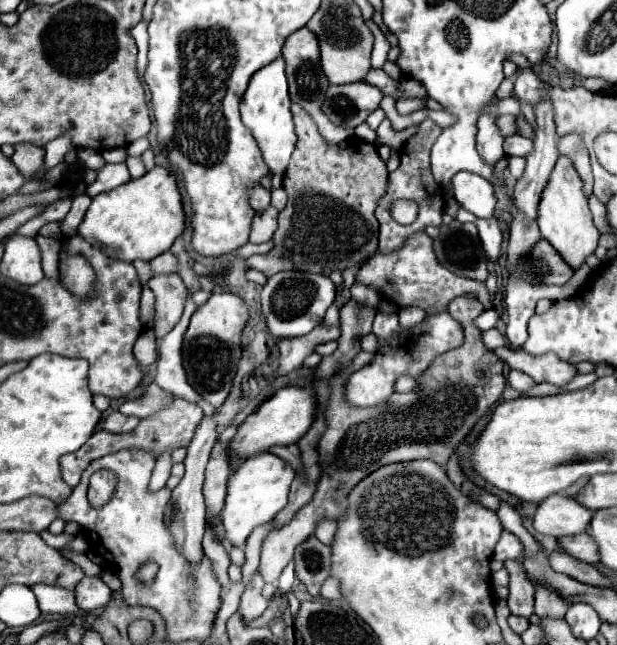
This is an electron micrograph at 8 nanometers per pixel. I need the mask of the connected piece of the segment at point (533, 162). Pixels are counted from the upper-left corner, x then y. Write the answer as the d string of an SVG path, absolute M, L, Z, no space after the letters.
M543 98L537 108L535 108L535 118L537 118L537 130L535 130L535 136L533 136L533 150L525 156L527 160L527 166L525 166L525 172L523 176L517 180L515 184L515 192L513 192L513 204L519 208L519 212L523 212L523 216L527 220L537 220L537 206L539 206L539 200L541 200L541 192L543 188L547 186L547 180L549 180L549 174L553 172L555 168L555 162L559 158L559 152L557 152L557 132L555 132L555 122L553 122L553 106L549 102L549 98Z

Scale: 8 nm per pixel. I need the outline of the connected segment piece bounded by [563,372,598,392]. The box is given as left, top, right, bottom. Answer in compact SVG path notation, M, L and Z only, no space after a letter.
M592 372L588 374L577 374L574 379L563 388L564 392L583 389L597 380L597 375Z

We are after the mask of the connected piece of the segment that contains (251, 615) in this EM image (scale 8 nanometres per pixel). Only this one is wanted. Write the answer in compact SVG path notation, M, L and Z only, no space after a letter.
M259 572L253 574L253 578L247 582L245 592L241 596L241 604L239 604L239 612L243 616L243 620L249 624L251 620L255 620L257 616L263 614L263 610L267 608L267 600L263 598L261 590L263 590L265 580L261 578Z

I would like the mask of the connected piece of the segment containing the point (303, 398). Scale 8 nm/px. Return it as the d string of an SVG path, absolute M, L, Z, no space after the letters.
M303 386L279 388L275 392L275 396L267 398L253 414L247 416L247 420L239 426L235 438L231 440L229 448L231 448L231 452L241 450L241 454L245 454L245 458L249 458L261 450L269 450L275 444L299 442L303 438L303 434L311 428L313 418L315 418L315 396L309 388L303 388Z

